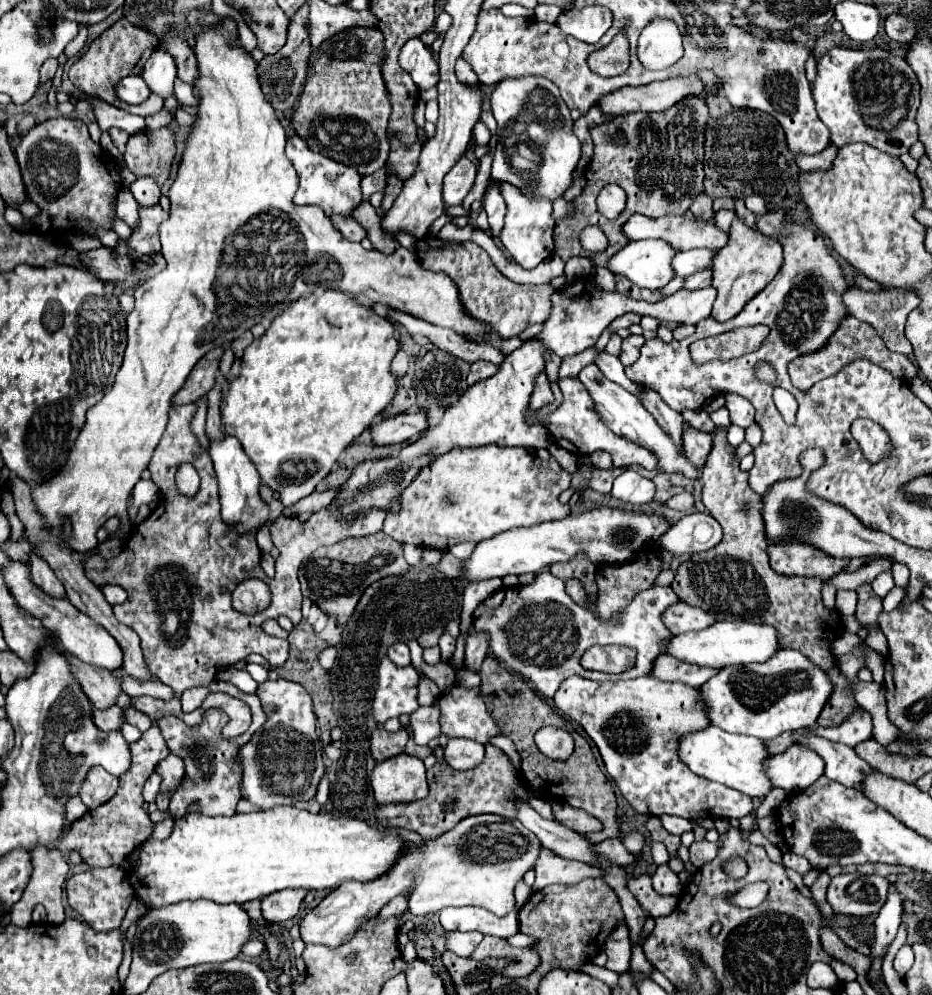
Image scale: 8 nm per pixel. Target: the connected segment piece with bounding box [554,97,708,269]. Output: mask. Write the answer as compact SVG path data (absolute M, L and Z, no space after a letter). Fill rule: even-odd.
M686 99L684 103L676 103L668 111L662 113L628 113L624 117L616 117L614 123L596 125L590 133L594 139L594 157L586 171L588 185L580 197L574 199L576 213L572 219L558 221L554 227L554 245L556 253L568 261L574 255L588 257L594 267L606 267L614 253L618 253L626 243L622 225L628 221L632 213L640 213L646 217L664 217L664 215L684 215L692 199L704 189L704 171L702 171L702 157L704 157L704 127L708 121L708 107L704 99ZM616 127L624 131L626 145L620 147L614 143ZM608 183L620 185L626 195L628 203L620 217L606 219L596 209L596 197L600 189ZM586 225L598 225L608 235L608 249L604 255L594 255L582 249L578 237Z

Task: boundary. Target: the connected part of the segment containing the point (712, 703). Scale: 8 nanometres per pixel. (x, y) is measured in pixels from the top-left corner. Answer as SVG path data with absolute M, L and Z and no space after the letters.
M780 649L772 661L724 667L706 685L702 697L708 703L712 725L738 735L776 739L780 733L812 727L834 693L834 685L818 665L794 649Z

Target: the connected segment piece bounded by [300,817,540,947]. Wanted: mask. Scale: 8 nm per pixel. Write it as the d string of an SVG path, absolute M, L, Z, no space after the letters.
M466 817L452 831L436 839L426 839L424 845L408 847L388 875L378 877L370 883L356 883L356 881L342 883L302 919L300 923L302 941L322 943L328 947L344 945L352 939L352 935L358 931L358 927L364 921L378 915L380 909L390 899L406 893L408 889L412 889L408 903L412 915L428 915L428 913L438 913L444 907L464 907L464 905L484 907L496 913L498 917L508 915L510 911L516 909L516 901L514 901L516 883L536 865L540 841L534 833L524 831L526 835L520 837L516 835L516 843L514 843L516 821L510 821L512 825L510 823L502 825L502 817L488 817L488 825L490 823L494 823L494 827L502 831L500 837L488 837L486 833L476 835L476 817Z

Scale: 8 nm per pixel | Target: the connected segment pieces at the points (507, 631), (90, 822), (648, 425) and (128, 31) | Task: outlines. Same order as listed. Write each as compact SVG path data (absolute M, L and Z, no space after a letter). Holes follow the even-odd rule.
M542 571L536 577L536 583L524 587L504 587L492 597L482 601L472 615L470 633L488 631L492 653L518 675L536 685L544 697L552 699L556 689L570 675L580 675L594 681L620 681L644 677L652 671L658 655L666 653L666 643L672 639L672 633L662 621L664 609L676 605L680 599L672 587L650 587L634 597L634 601L618 615L614 621L600 621L592 611L578 607L566 593L564 581L554 577L550 571ZM592 645L626 645L638 651L636 665L620 675L608 675L600 671L586 671L580 667L582 653Z
M152 725L148 731L144 731L140 741L130 743L130 751L132 751L132 767L128 773L124 773L120 777L120 787L118 787L116 795L108 803L104 803L100 809L88 811L82 819L72 823L70 829L62 837L64 849L80 851L84 863L90 867L120 865L126 859L126 855L130 855L134 849L138 849L152 833L154 825L142 807L142 803L144 803L142 790L148 777L154 773L156 765L170 755L170 749L168 749L160 729Z
M588 365L586 369L582 369L580 375L578 375L578 379L586 385L590 397L594 399L596 413L598 413L600 419L608 425L608 429L612 429L612 431L614 431L616 435L620 435L620 437L630 439L632 443L636 443L636 445L640 445L640 447L650 449L650 451L658 457L658 469L656 469L658 475L682 473L684 477L688 477L688 479L692 479L692 481L700 479L698 467L688 461L688 457L684 455L684 451L664 433L664 429L656 423L656 419L644 409L644 405L642 405L632 393L628 393L624 387L612 383L610 379L606 379L596 365Z
M126 17L118 19L110 29L106 29L100 37L96 37L88 51L76 61L72 63L68 75L70 81L84 93L94 95L114 107L124 109L124 101L120 101L116 97L116 85L120 83L120 79L128 77L128 75L140 75L144 69L144 63L148 61L148 57L152 55L152 51L158 47L158 37L138 25L130 25L130 21Z

